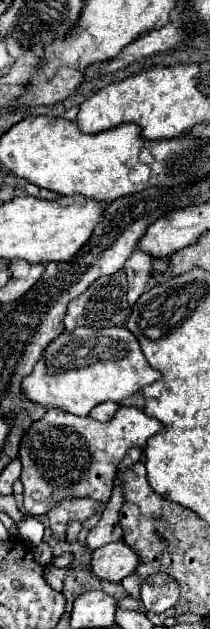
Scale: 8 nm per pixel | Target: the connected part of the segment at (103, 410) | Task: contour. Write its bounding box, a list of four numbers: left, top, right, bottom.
[89,402,119,422]

